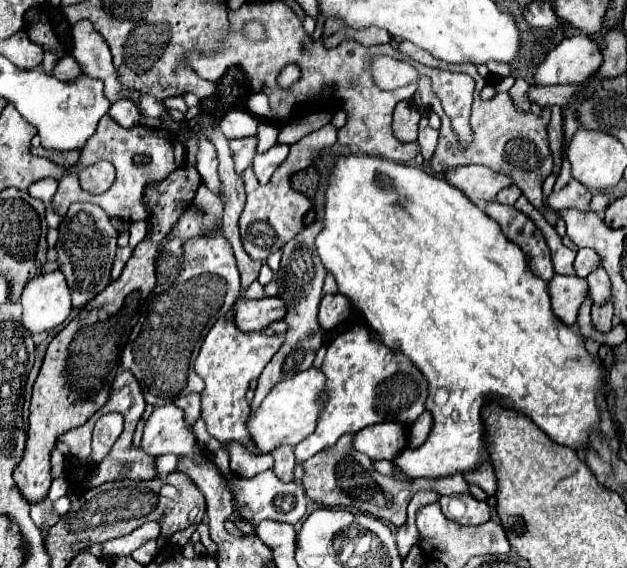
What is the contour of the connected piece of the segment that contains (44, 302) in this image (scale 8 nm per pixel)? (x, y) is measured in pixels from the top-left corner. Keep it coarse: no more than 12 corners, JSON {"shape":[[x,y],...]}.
{"shape":[[43,271],[19,299],[31,333],[51,331],[71,313],[63,273]]}

